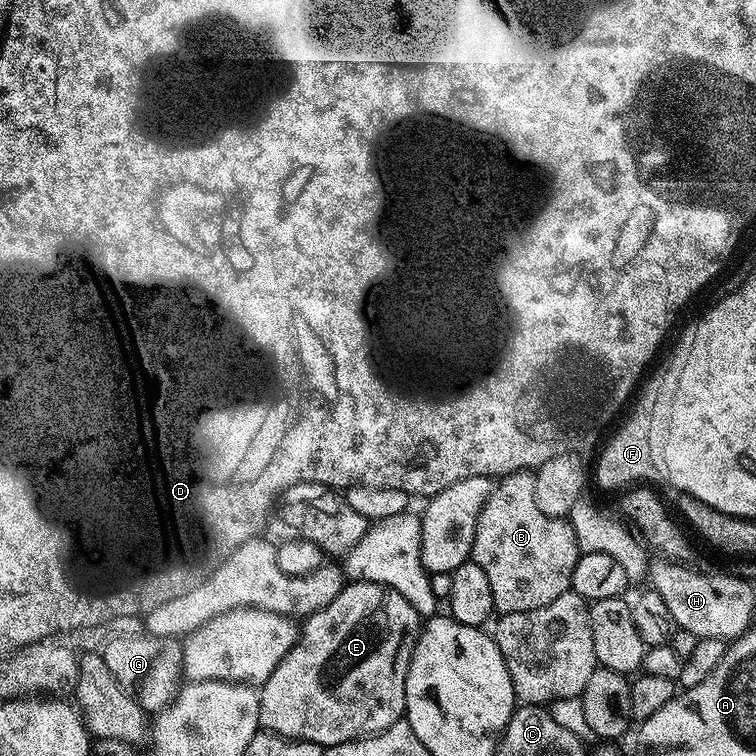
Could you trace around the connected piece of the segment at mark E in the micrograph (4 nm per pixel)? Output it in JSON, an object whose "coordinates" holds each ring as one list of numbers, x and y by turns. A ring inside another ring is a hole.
{"coordinates":[[369,580,345,583,344,589,338,594,338,598,334,598,334,602,330,602,330,606,326,606,314,615,307,617,305,624,308,625,305,628,303,625,302,631,296,637,295,646,288,651,286,658,282,658,282,662,278,662,274,674,270,674,270,678,266,678,266,682,259,689,260,727,263,731,273,732,279,736,284,736,288,740,314,742,325,749,342,742,361,740,364,736,372,736,376,732,394,726,394,722,405,719,406,674,410,670,410,658,414,654,416,640,420,637,422,618,416,613,414,606,410,606,410,602,406,602,406,598,402,598,402,594,398,594,398,590,375,584]]}

